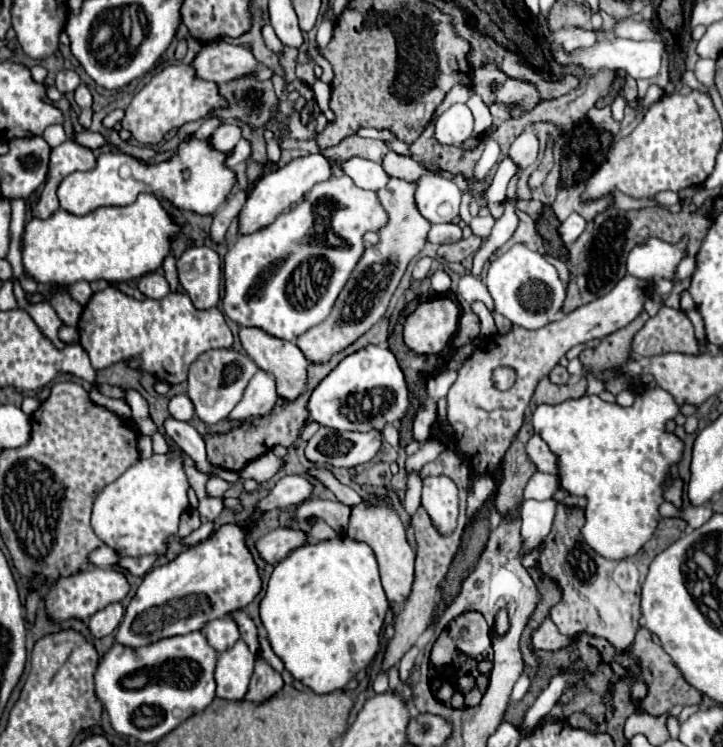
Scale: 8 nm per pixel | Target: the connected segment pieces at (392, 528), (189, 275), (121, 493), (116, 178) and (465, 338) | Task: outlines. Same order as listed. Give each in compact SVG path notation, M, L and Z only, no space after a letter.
M373 500L375 508L369 508L367 502L353 506L351 510L351 520L347 528L347 536L351 540L365 542L373 548L377 562L379 562L379 572L381 572L381 582L385 588L385 594L389 602L399 602L403 604L413 588L413 578L415 578L415 550L407 542L405 526L401 518L391 510L391 502L377 502Z
M189 248L177 262L179 282L197 310L209 310L219 302L221 260L213 248Z
M153 454L127 468L115 482L105 486L97 496L91 512L95 534L121 556L143 556L167 548L167 536L177 534L179 514L189 508L187 476L181 468L179 454Z
M191 140L179 144L177 154L163 164L143 166L137 158L123 152L107 152L97 158L97 168L89 172L73 172L65 176L57 188L61 210L87 216L101 206L127 206L133 204L139 192L169 198L177 208L193 210L199 214L213 214L227 198L233 186L233 172L223 164L225 154L209 148L207 140Z
M463 312L461 318L459 318L459 332L455 334L453 338L453 346L463 346L467 342L473 342L481 332L481 324L479 324L479 318L473 314L473 312Z

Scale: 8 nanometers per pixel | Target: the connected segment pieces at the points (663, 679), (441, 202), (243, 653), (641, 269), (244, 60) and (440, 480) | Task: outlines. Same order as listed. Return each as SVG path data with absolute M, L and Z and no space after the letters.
M641 628L637 632L637 638L633 642L631 652L633 652L633 656L639 658L641 674L645 678L645 682L649 684L649 694L647 694L645 702L641 702L641 710L645 710L645 712L649 712L653 716L661 716L661 714L667 714L677 704L681 704L681 706L687 706L687 704L701 706L703 704L703 698L701 698L699 690L695 690L691 684L685 682L685 678L681 676L677 666L671 662L669 654L661 648L659 642L653 640L653 636L651 636L651 632L647 628Z
M421 176L417 188L417 206L431 224L453 222L459 216L461 190L445 178Z
M239 640L233 648L221 652L215 668L217 696L225 700L243 700L249 690L253 666L255 656L249 652L243 640Z
M686 236L675 244L665 244L663 240L649 238L631 250L627 260L627 272L647 282L657 282L663 278L673 280L679 262L687 256L687 243Z
M225 40L203 44L201 54L193 60L197 76L217 84L249 72L255 64L257 62L247 48L227 44Z
M445 476L425 478L421 504L431 516L433 524L441 530L441 534L451 534L455 530L459 500L457 500L457 486L453 484L453 480Z

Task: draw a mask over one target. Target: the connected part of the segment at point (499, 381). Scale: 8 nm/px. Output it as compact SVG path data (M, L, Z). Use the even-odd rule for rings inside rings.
M497 368L493 372L493 382L495 382L495 386L499 390L509 390L513 386L513 382L515 382L515 374L513 374L511 368Z

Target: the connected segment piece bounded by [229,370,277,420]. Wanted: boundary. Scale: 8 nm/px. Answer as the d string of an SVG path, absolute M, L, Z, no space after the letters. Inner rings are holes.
M257 370L257 374L247 384L241 402L233 408L229 418L241 420L253 414L267 414L275 406L275 400L277 400L275 378L265 370Z

